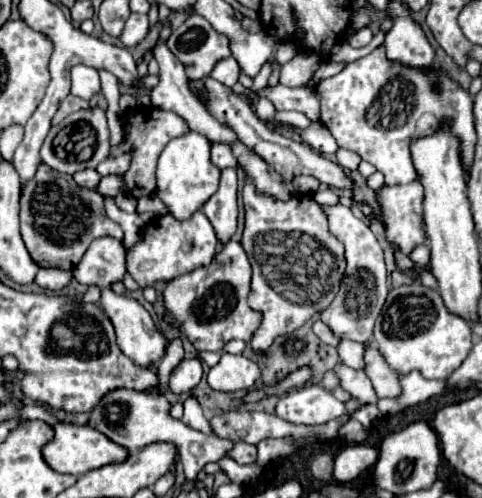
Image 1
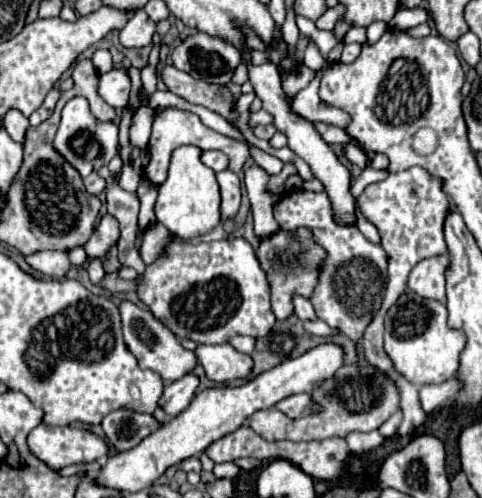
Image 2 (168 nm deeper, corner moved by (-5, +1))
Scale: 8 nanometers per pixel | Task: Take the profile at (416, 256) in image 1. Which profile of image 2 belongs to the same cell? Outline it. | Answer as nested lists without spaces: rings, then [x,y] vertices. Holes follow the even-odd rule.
[[[437,255],[419,261],[409,275],[409,289],[425,299],[435,299],[445,305],[445,271],[449,269],[449,257]]]

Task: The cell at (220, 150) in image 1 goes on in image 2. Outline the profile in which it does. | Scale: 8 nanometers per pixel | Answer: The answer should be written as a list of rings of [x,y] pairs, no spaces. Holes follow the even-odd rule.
[[[203,151],[203,153],[201,153],[201,161],[203,161],[209,169],[213,169],[215,173],[227,169],[227,165],[229,165],[225,153],[221,153],[221,151]]]

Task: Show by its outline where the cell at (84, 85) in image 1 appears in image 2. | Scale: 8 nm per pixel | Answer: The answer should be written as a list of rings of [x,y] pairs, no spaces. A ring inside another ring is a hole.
[[[111,69],[105,75],[99,75],[99,95],[115,109],[123,109],[129,101],[131,79],[125,71]]]

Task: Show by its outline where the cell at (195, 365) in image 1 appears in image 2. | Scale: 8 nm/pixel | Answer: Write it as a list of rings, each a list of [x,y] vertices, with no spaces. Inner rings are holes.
[[[193,373],[185,375],[183,379],[179,379],[179,381],[175,381],[175,383],[165,385],[165,391],[163,391],[161,399],[159,399],[159,407],[161,407],[169,417],[179,415],[179,413],[191,403],[191,399],[195,397],[197,385],[199,385],[199,379],[197,379]]]

